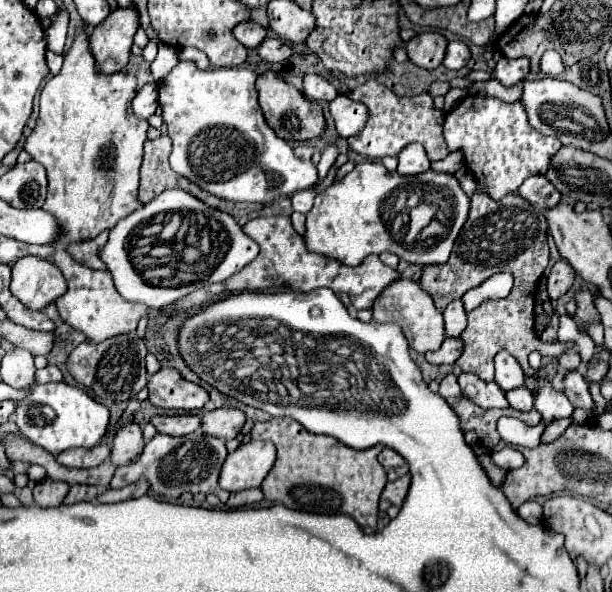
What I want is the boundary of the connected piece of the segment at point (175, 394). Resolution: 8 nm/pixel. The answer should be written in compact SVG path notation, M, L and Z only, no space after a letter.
M159 369L149 379L147 389L149 389L149 401L155 407L163 407L163 409L195 411L209 401L209 395L203 387L185 381L173 369Z

